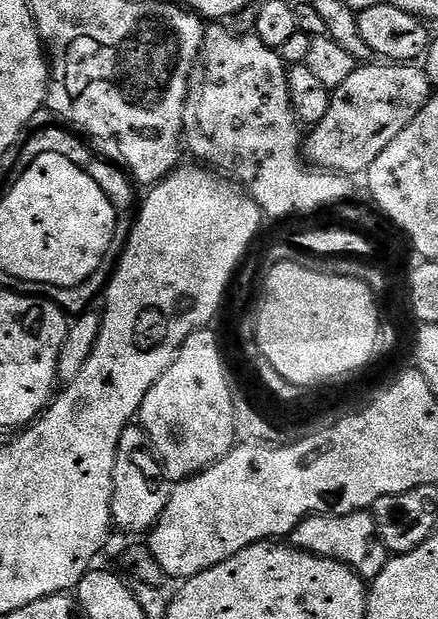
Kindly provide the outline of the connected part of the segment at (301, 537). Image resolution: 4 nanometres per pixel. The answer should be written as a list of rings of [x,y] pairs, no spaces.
[[[356,510],[354,514],[313,514],[289,536],[289,542],[296,550],[304,550],[318,558],[332,558],[344,562],[364,580],[381,576],[389,560],[389,552],[377,532],[377,524],[366,510]]]

